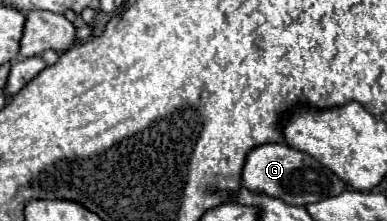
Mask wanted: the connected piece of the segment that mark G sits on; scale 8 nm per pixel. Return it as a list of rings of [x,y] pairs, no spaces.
[[[264,143],[254,147],[246,155],[242,167],[242,185],[250,191],[280,197],[282,201],[292,205],[308,205],[326,197],[336,197],[346,189],[344,181],[338,179],[332,171],[328,171],[324,165],[320,165],[314,157],[284,143]]]

